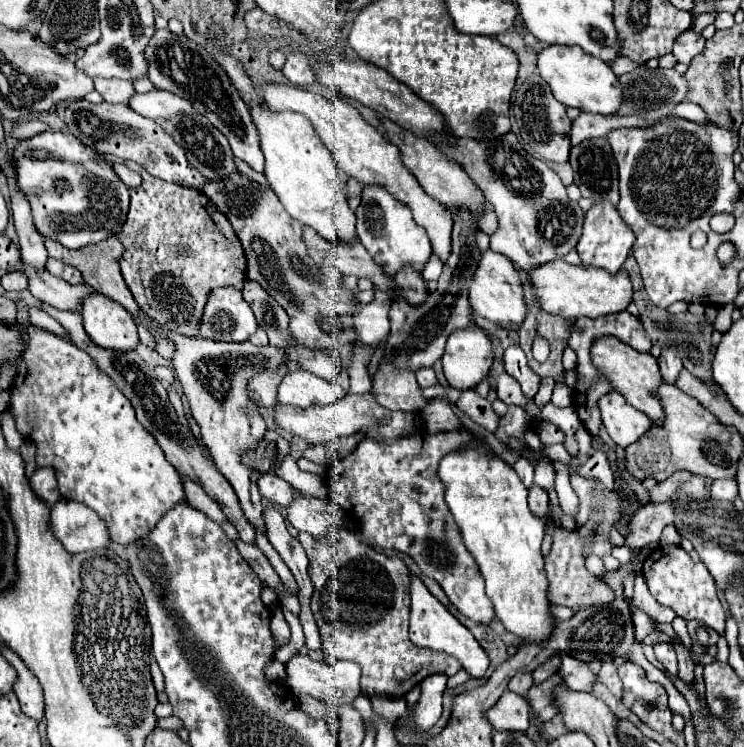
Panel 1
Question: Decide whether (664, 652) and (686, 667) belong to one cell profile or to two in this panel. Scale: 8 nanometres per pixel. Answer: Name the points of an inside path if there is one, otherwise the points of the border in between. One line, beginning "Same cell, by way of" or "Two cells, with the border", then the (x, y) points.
Two cells, with the border (670, 643), (674, 646), (674, 649), (677, 653), (679, 667), (678, 675)

